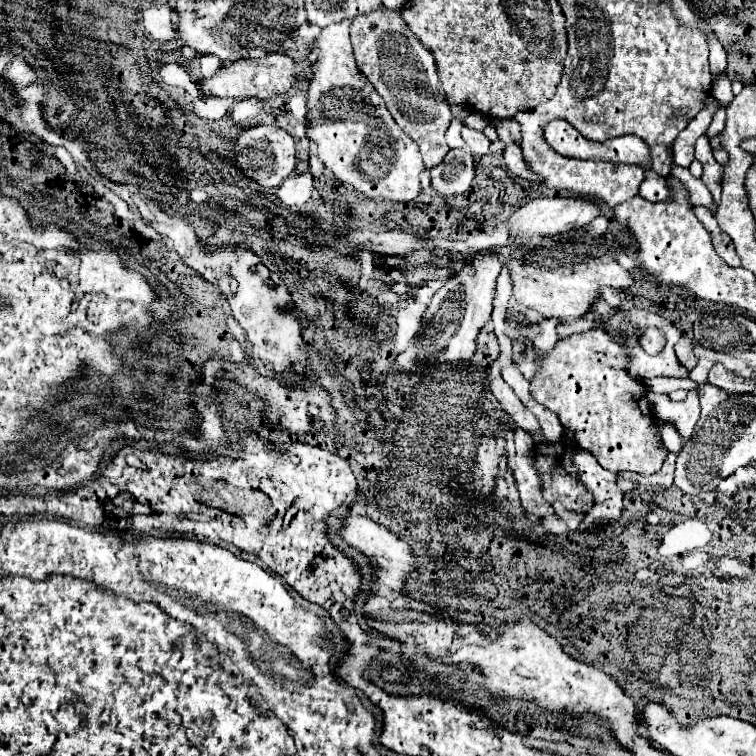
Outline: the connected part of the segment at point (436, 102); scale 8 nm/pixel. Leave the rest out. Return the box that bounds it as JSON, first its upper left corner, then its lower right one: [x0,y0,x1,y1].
[350,7,452,169]

